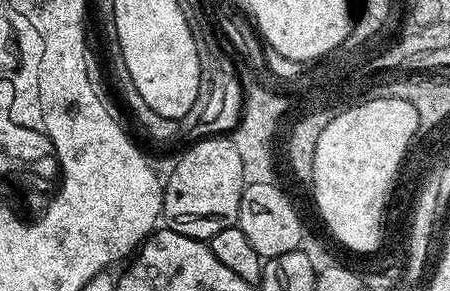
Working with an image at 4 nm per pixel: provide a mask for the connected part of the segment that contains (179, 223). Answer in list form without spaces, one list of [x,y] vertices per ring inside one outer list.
[[[202,138],[194,144],[182,157],[178,160],[178,165],[170,172],[170,177],[165,177],[164,187],[162,190],[162,214],[161,219],[164,221],[165,227],[172,229],[176,234],[184,234],[188,238],[193,240],[201,240],[203,242],[209,242],[212,238],[212,234],[220,234],[220,230],[225,228],[235,227],[238,223],[238,211],[240,210],[240,198],[242,197],[242,189],[244,183],[241,174],[241,162],[239,151],[236,150],[236,146],[230,138]]]

